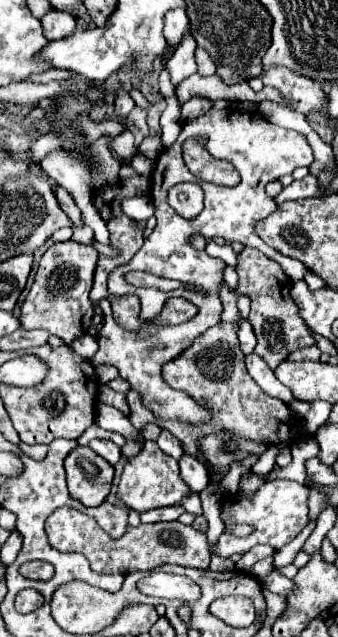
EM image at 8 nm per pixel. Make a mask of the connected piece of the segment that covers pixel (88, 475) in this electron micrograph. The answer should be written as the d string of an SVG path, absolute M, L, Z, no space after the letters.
M76 446L64 460L70 496L84 506L98 506L110 492L114 468L88 446Z

